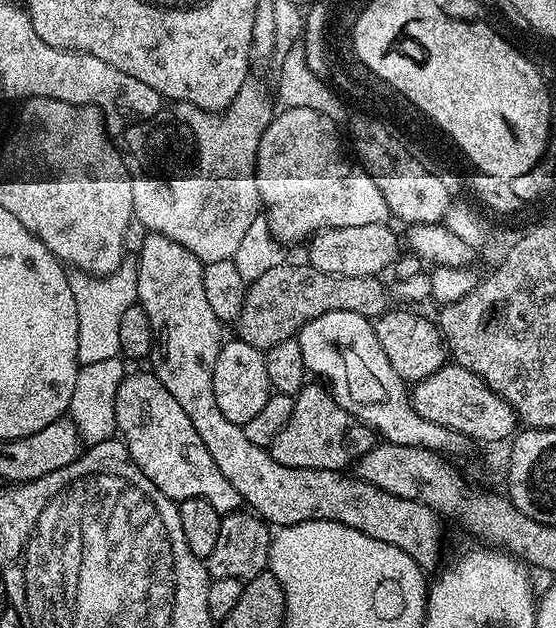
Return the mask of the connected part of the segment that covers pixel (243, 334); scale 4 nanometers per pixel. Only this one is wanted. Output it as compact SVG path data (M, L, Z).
M283 264L272 268L272 272L264 272L260 280L249 283L244 308L236 323L237 341L247 342L265 352L272 344L298 335L312 320L324 316L324 312L360 312L365 318L377 319L388 309L388 290L382 287L382 280L378 276L332 276L308 264Z

